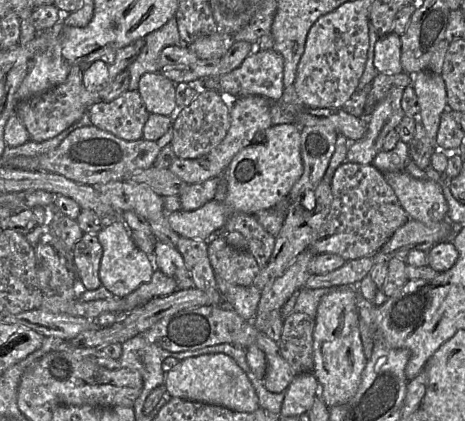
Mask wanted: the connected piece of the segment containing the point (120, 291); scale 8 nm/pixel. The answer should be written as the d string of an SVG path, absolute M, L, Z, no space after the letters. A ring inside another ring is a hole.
M109 220L98 232L97 237L103 249L99 270L101 284L114 297L123 298L135 291L143 283L151 280L156 269L152 262L152 255L147 255L134 244L131 232L124 220Z

